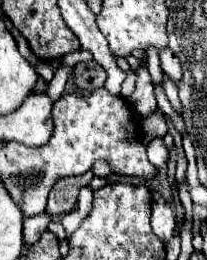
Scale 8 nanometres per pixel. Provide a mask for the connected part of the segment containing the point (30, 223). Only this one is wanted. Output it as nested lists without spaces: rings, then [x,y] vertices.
[[[46,210],[40,214],[34,214],[32,218],[24,218],[24,242],[26,244],[38,242],[50,222],[52,222],[52,214],[48,214]]]

